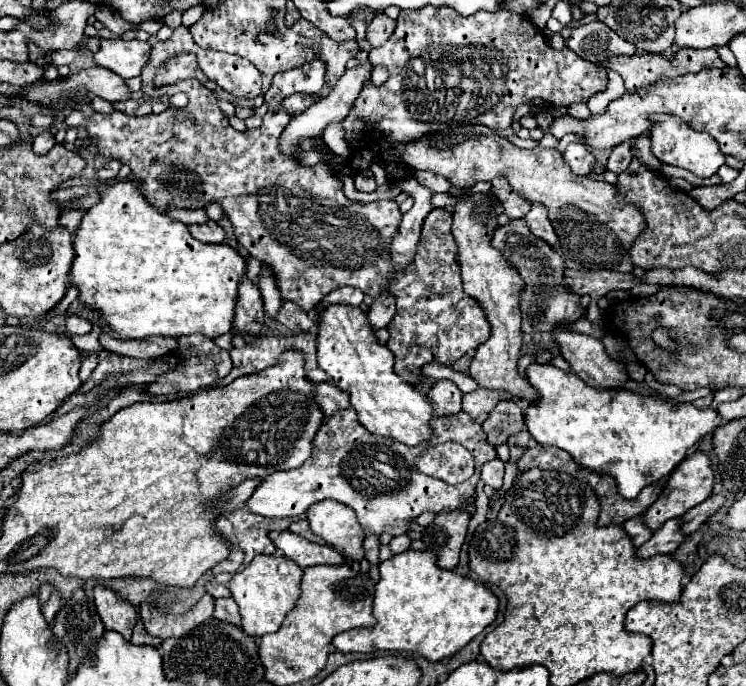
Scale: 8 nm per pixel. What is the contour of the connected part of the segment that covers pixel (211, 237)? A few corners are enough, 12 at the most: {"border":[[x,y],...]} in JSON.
{"border":[[216,221],[188,225],[202,243],[224,243],[226,233]]}

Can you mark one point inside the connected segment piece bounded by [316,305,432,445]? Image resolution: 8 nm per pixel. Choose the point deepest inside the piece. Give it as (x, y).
(348, 350)

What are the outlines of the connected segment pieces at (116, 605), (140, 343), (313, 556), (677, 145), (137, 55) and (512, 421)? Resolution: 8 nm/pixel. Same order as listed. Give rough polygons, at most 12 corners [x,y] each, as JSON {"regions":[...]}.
{"regions":[[[94,587],[94,603],[108,631],[130,641],[138,619],[128,599]],[[176,337],[116,339],[102,347],[132,359],[158,359],[178,349]],[[292,531],[270,539],[282,555],[302,569],[340,565],[344,557],[330,545],[318,545]],[[674,115],[650,117],[660,163],[712,177],[724,165],[714,137]],[[100,39],[94,63],[130,79],[148,63],[146,41]],[[500,401],[482,427],[496,447],[524,429],[522,409]]]}

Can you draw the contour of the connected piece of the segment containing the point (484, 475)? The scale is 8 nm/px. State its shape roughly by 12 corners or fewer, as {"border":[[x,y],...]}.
{"border":[[498,457],[480,469],[480,479],[494,489],[502,487],[504,461]]}

